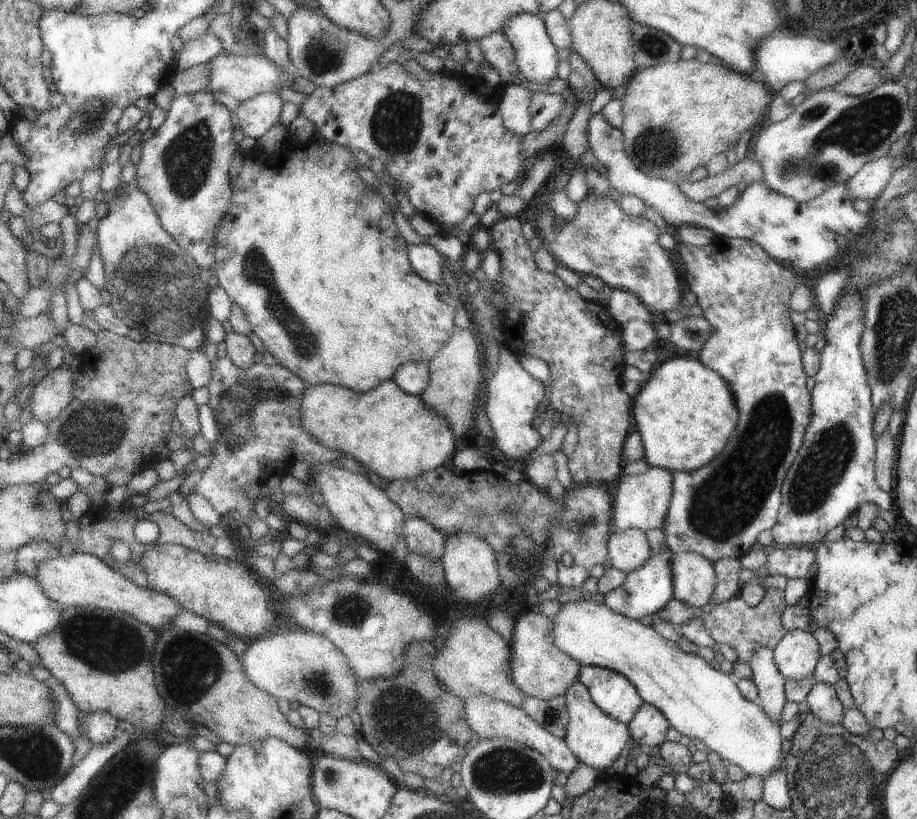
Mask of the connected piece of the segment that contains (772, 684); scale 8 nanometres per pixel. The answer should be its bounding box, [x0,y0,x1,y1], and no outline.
[749,647,786,724]

